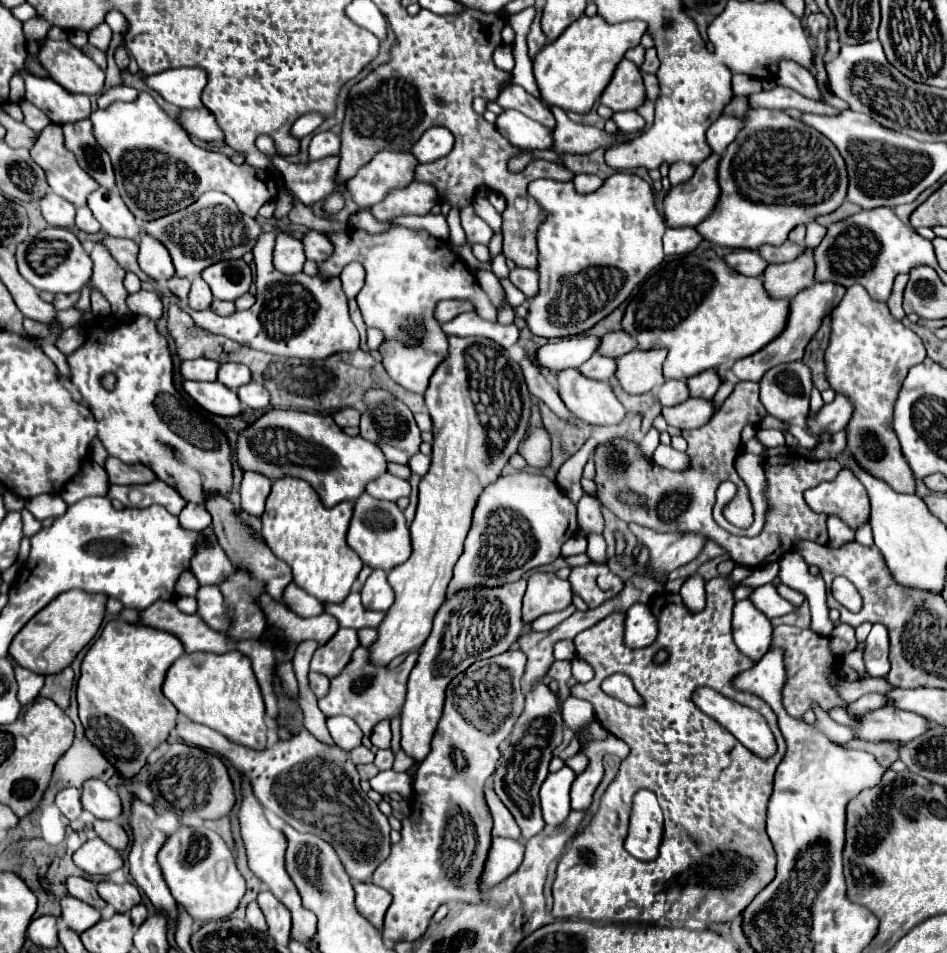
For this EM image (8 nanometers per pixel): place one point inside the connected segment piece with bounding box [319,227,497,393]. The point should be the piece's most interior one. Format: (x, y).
(408, 272)

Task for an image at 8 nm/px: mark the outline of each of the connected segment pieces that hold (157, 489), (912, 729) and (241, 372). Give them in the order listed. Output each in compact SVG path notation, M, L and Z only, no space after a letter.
M155 479L155 481L147 483L147 485L141 485L139 489L145 495L143 501L139 503L139 509L145 509L145 507L157 503L157 505L163 505L171 515L179 515L183 505L185 505L183 497L177 497L175 489L171 489L167 483L163 483L159 479Z
M885 705L859 721L853 721L845 709L833 709L831 719L857 729L857 737L865 741L911 741L931 729L931 721L917 713Z
M225 363L219 369L219 381L229 389L237 391L241 385L251 381L251 369L241 363Z

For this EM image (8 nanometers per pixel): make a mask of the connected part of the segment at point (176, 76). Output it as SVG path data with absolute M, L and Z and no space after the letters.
M179 67L146 76L144 81L165 101L179 109L197 109L201 107L201 91L207 83L207 73L199 67Z

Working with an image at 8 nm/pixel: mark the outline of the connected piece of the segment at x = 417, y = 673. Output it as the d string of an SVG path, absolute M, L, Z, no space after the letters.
M519 579L517 583L499 589L475 589L471 593L457 593L435 615L433 631L421 647L419 661L409 675L407 701L401 709L401 749L415 761L423 761L429 753L431 737L441 719L449 681L465 671L471 663L507 651L519 633L529 631L521 621L521 599L525 585L527 581Z

